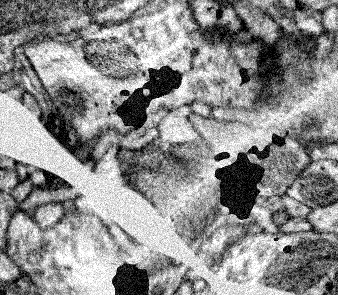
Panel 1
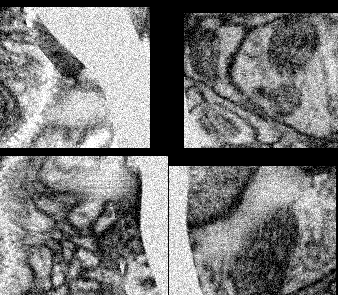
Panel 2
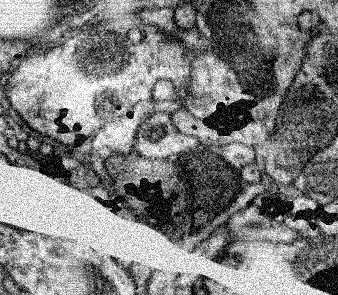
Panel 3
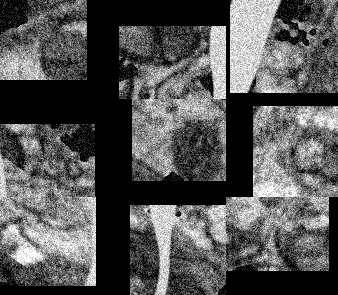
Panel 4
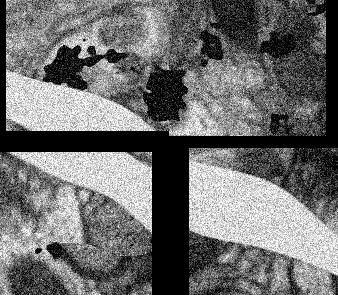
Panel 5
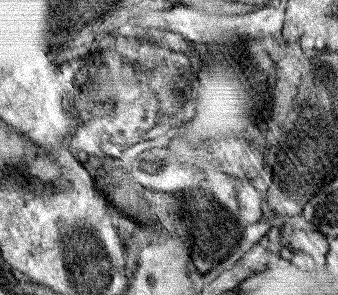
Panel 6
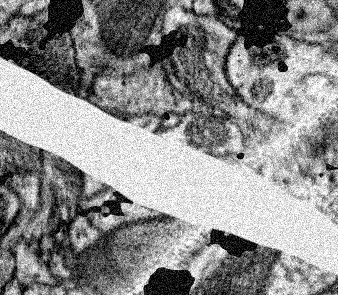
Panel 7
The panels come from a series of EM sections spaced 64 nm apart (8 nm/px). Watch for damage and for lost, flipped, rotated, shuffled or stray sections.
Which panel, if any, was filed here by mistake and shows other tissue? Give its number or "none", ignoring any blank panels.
none

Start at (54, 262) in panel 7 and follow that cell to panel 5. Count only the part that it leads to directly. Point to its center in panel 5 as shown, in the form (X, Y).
(231, 254)

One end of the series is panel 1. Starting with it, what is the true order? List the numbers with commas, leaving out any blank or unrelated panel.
1, 4, 3, 6, 2, 5, 7

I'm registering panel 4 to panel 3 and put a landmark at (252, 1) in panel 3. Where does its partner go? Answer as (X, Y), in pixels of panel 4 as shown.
(177, 235)

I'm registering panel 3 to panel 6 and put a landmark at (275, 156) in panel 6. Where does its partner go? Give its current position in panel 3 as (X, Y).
(273, 123)

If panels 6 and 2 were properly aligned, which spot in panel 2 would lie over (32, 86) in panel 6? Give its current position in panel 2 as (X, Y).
(325, 93)

